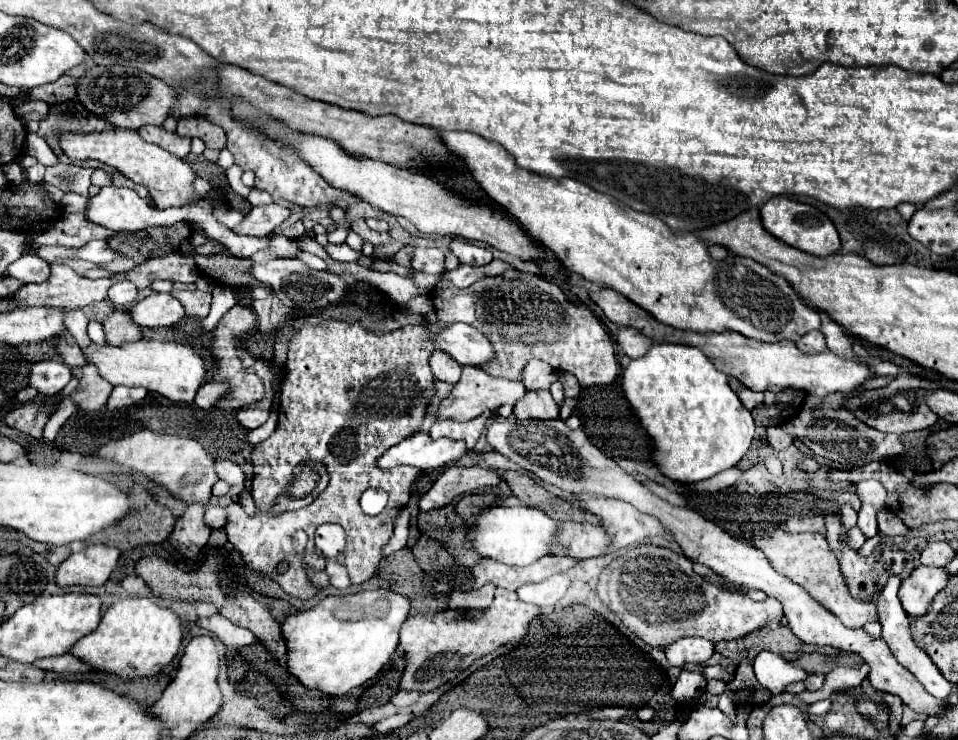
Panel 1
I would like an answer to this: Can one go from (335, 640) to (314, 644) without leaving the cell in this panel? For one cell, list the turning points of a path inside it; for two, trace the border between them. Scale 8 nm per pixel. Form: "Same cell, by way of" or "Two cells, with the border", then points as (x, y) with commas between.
Same cell, by way of (315, 650)

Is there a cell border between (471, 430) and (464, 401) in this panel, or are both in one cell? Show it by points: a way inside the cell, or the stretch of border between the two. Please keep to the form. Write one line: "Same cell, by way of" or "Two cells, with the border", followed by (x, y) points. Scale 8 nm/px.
Two cells, with the border (437, 422), (448, 419), (466, 422), (481, 416), (486, 411), (496, 414)

